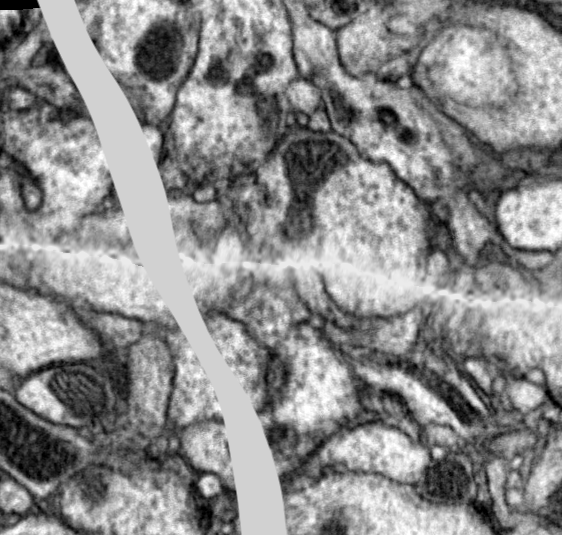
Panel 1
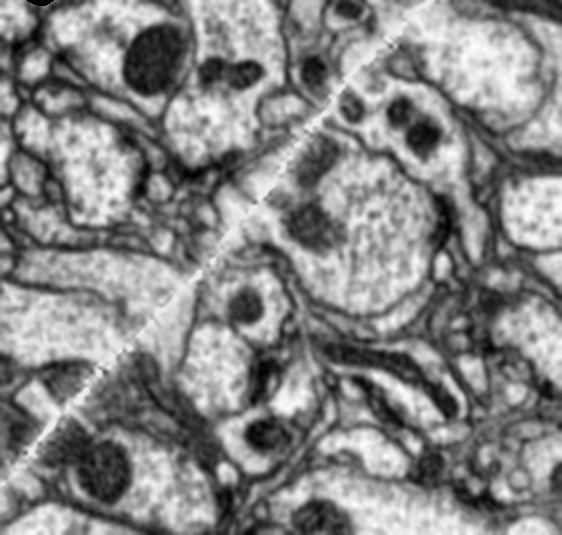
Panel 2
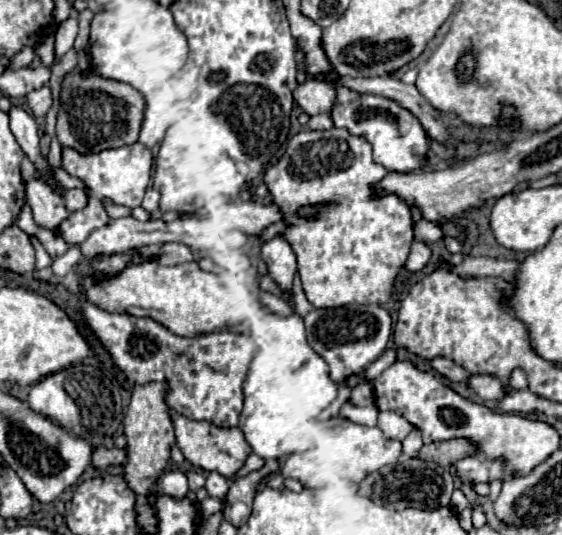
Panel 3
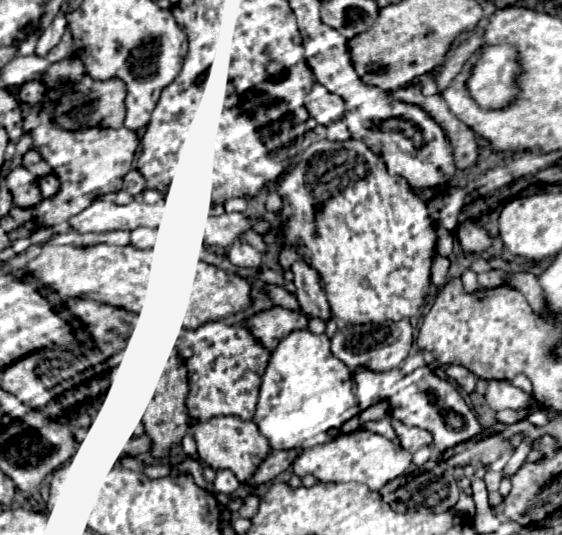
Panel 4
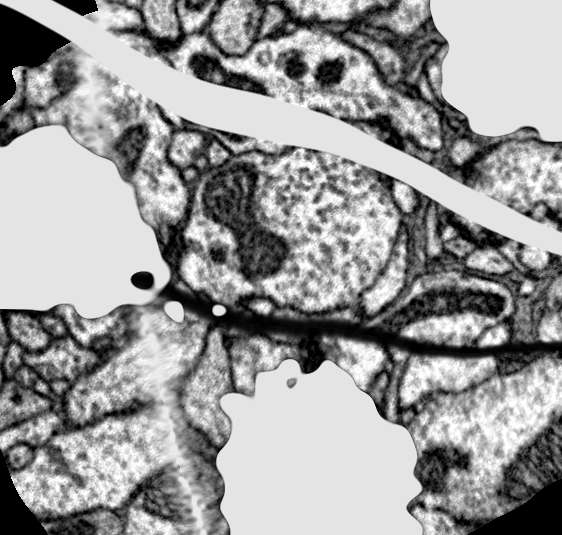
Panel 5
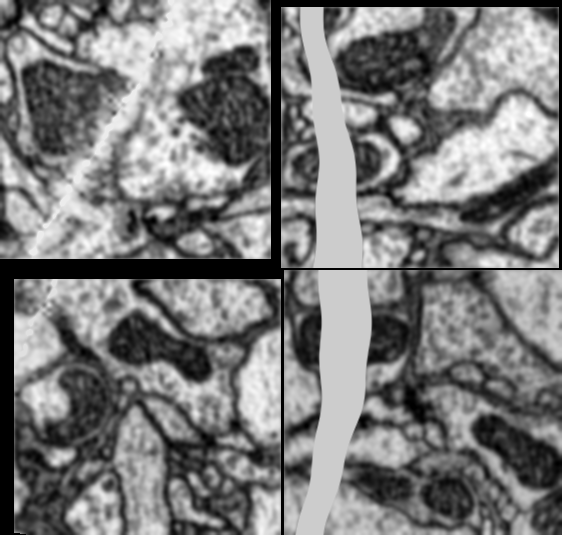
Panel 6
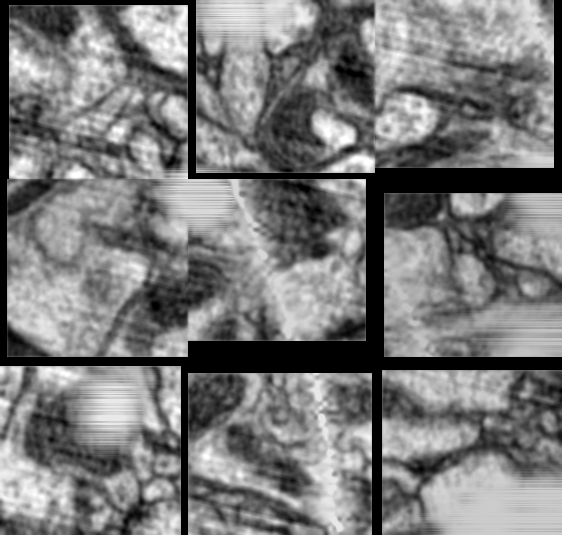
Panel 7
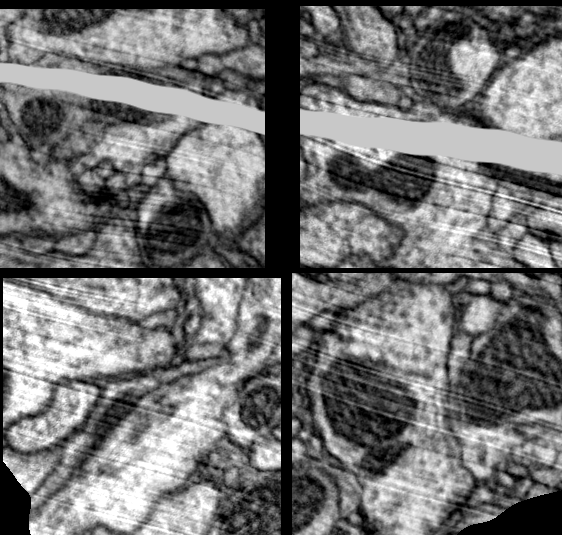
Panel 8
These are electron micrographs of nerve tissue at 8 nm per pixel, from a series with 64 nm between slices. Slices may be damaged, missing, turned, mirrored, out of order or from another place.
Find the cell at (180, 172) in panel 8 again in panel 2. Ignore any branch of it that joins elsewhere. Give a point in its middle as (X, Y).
(296, 394)

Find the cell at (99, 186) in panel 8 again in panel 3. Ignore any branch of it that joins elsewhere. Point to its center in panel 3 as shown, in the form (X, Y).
(413, 443)

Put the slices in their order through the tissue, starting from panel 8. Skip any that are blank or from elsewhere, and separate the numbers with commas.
8, 6, 7, 3, 4, 1, 5, 2

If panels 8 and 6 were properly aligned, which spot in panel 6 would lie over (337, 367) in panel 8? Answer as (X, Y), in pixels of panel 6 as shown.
(241, 158)

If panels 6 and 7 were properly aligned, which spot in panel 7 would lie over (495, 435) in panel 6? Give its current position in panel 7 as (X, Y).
(280, 471)

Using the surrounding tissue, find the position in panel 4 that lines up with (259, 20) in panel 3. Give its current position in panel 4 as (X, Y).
(270, 30)

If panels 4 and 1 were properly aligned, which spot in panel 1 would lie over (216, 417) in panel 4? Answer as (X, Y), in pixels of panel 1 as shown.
(198, 419)

